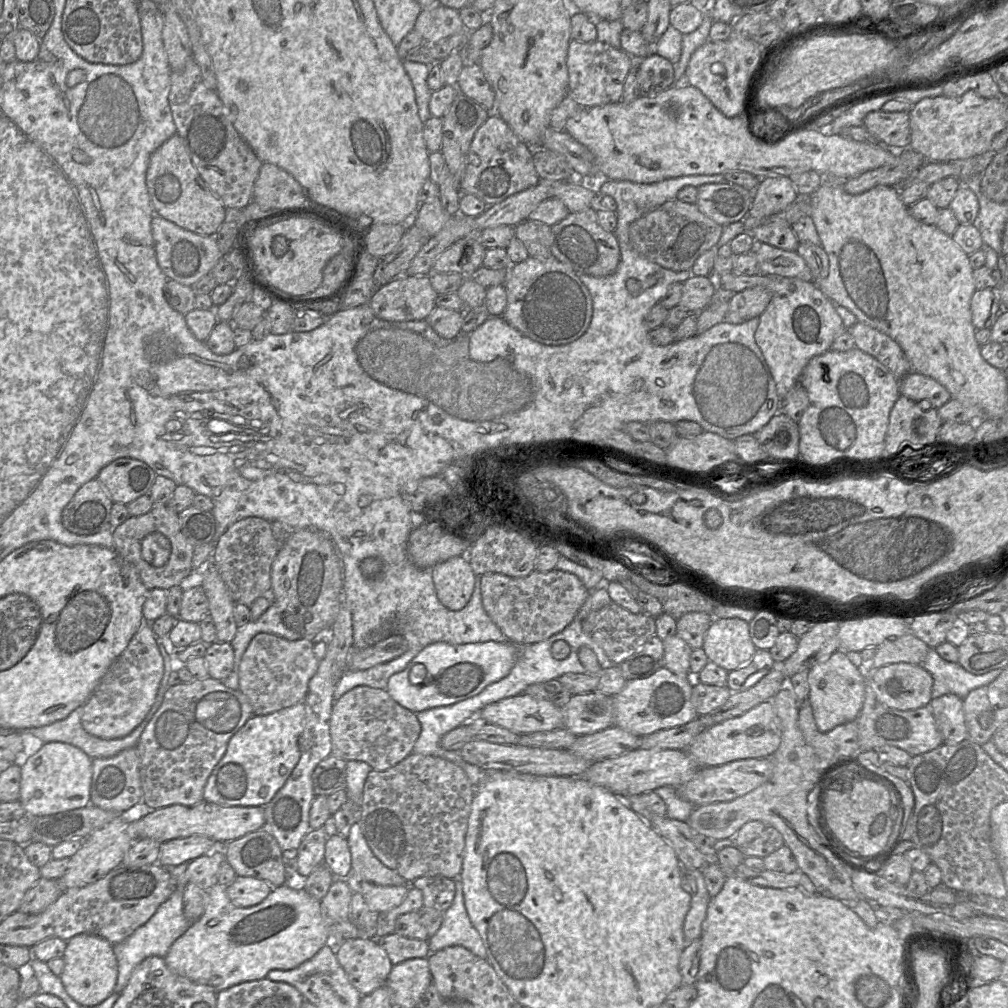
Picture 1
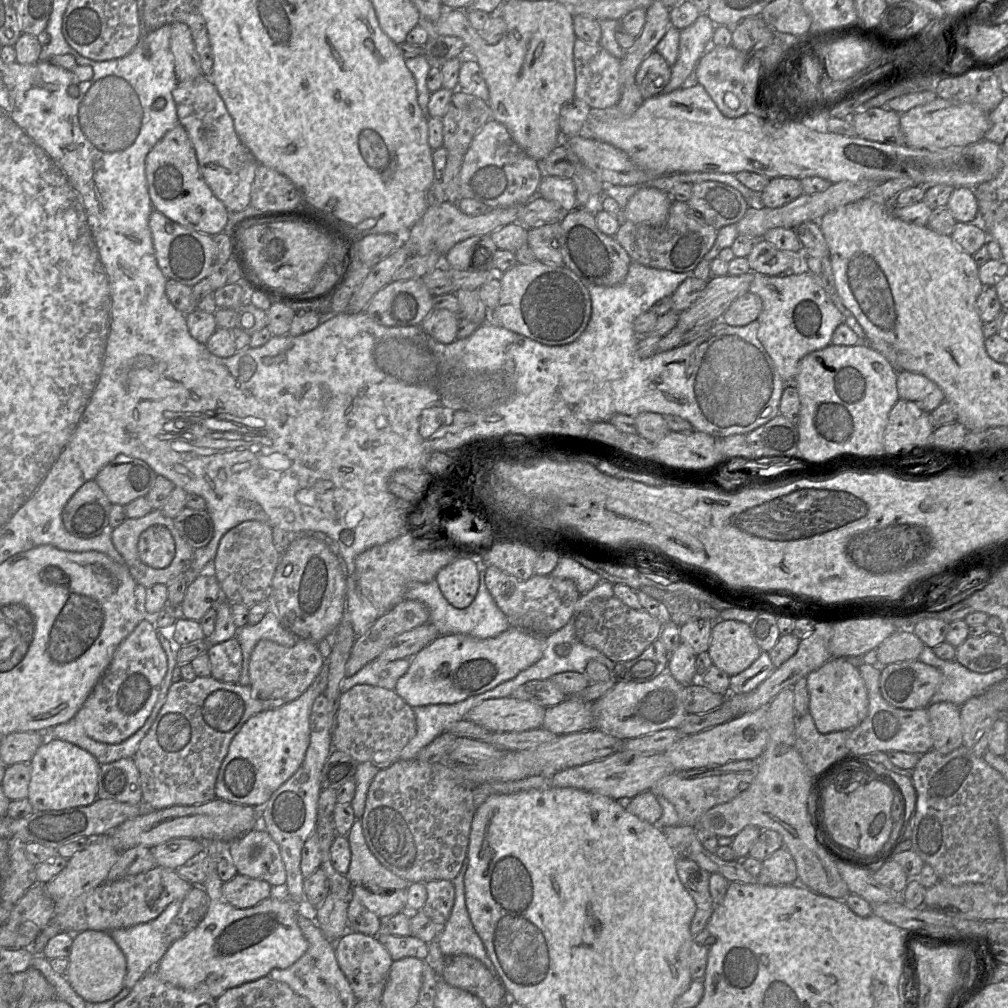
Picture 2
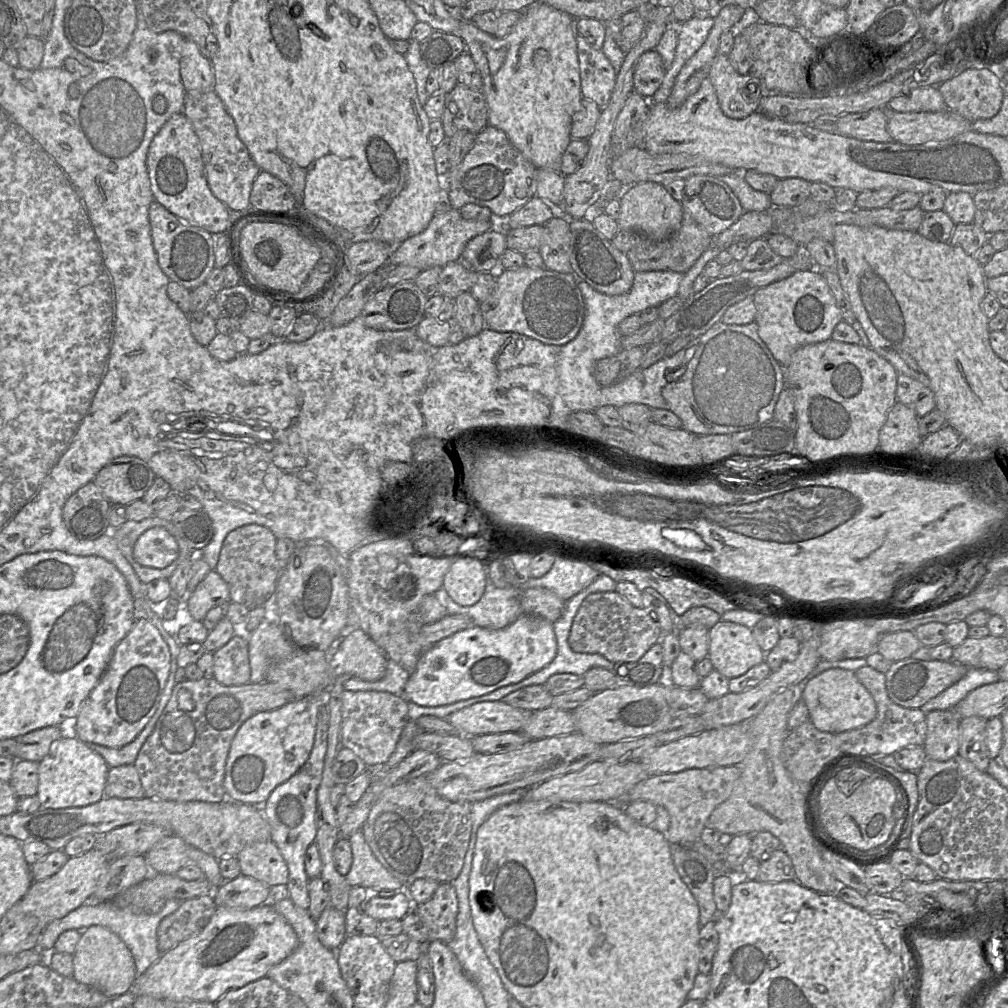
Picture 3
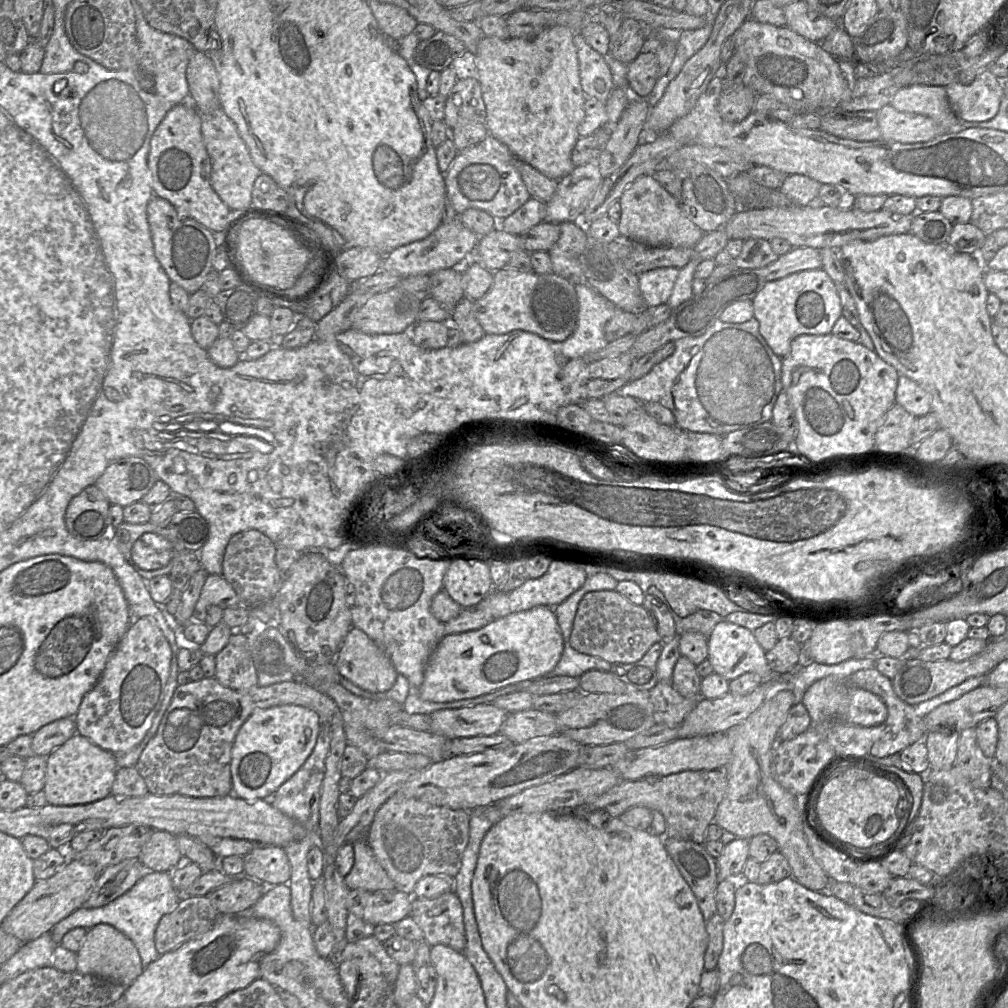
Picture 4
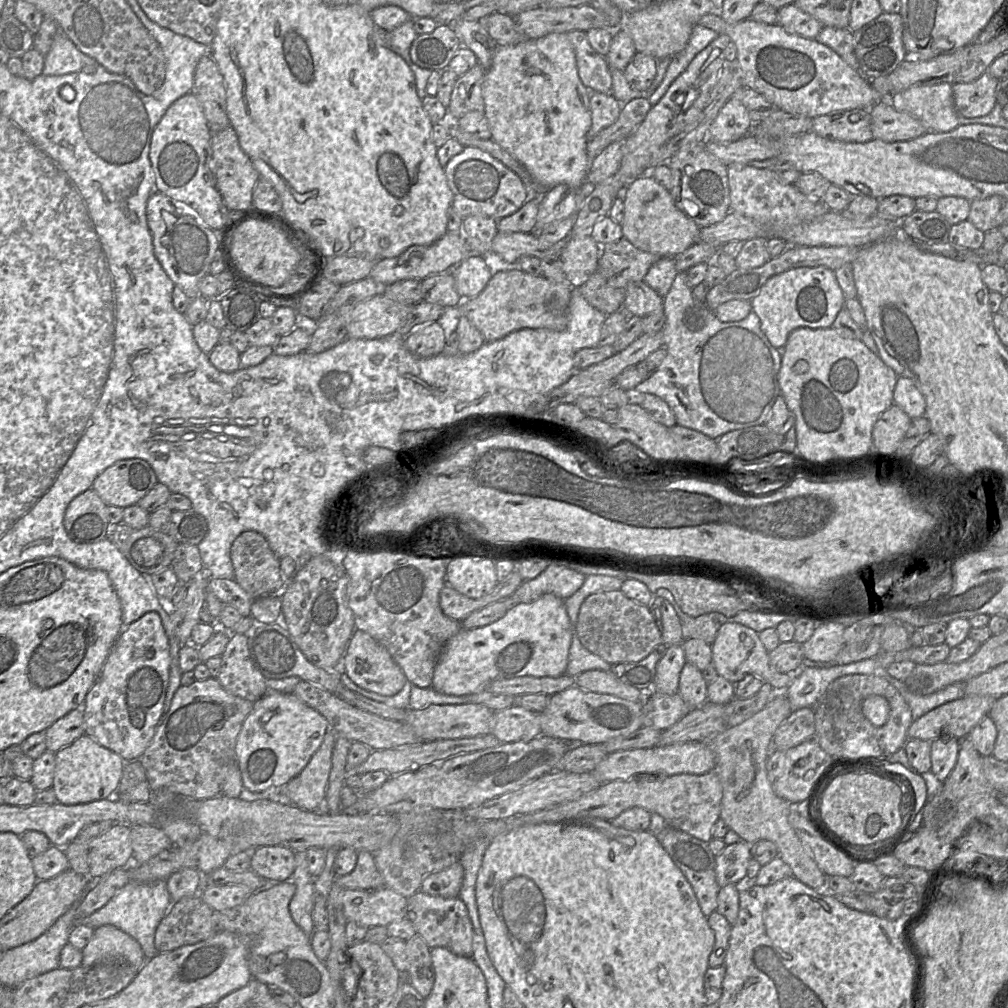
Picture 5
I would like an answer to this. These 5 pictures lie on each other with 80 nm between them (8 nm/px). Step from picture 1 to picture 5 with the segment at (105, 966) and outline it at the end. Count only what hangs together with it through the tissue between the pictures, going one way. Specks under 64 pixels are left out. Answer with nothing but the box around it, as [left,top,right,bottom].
[81,925,147,970]

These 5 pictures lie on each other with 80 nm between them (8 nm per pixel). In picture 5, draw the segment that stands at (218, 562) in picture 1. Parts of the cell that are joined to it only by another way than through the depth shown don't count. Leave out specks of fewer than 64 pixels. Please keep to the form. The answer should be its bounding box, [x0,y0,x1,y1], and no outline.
[230,530,287,600]

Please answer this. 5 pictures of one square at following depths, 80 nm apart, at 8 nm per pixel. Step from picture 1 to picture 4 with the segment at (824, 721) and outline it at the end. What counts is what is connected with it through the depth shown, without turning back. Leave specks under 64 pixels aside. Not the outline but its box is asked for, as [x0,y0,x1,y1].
[802,675,888,727]

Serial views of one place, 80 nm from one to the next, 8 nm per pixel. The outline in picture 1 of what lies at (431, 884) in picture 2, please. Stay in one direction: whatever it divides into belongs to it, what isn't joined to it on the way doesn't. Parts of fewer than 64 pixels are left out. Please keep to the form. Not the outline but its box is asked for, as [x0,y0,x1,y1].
[408,876,455,912]

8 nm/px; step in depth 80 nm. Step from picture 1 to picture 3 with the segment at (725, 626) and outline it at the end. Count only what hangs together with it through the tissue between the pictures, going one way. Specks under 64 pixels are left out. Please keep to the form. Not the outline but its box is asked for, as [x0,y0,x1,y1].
[709,620,765,678]

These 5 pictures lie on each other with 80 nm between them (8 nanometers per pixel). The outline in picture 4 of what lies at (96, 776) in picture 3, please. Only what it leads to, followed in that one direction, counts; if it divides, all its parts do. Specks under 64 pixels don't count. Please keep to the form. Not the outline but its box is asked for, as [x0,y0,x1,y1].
[43,733,118,806]

